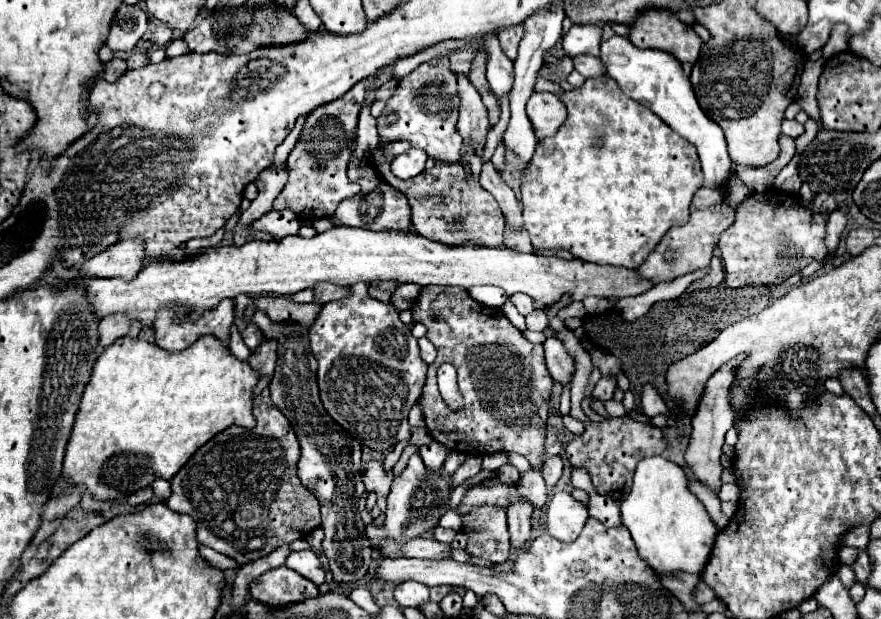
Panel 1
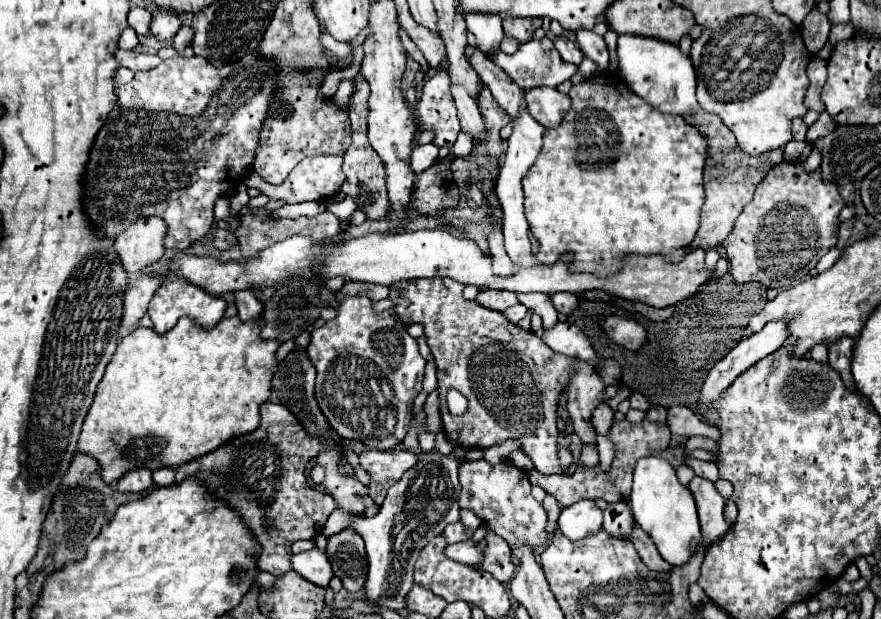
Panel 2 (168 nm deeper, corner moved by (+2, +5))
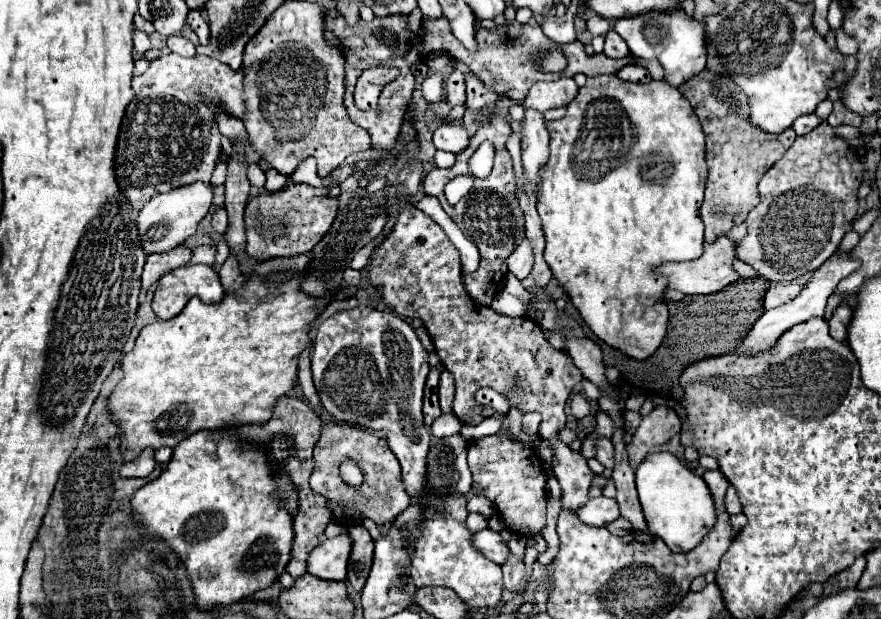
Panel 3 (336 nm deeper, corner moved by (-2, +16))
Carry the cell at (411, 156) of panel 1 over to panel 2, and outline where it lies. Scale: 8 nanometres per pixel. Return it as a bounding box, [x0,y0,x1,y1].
[408,143,438,173]

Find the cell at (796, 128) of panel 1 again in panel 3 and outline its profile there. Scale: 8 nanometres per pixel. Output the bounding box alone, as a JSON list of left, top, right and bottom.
[792,114,820,136]

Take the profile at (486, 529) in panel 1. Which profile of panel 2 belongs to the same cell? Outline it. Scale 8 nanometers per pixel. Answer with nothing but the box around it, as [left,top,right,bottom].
[482,525,514,583]

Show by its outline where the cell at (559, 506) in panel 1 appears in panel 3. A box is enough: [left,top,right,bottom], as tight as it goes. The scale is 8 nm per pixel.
[578,498,620,526]

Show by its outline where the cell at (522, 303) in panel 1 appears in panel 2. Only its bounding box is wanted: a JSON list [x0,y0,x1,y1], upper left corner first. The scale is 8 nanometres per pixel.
[504,303,526,323]

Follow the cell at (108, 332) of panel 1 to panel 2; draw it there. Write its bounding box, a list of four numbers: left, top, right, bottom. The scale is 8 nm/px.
[122,279,160,331]

